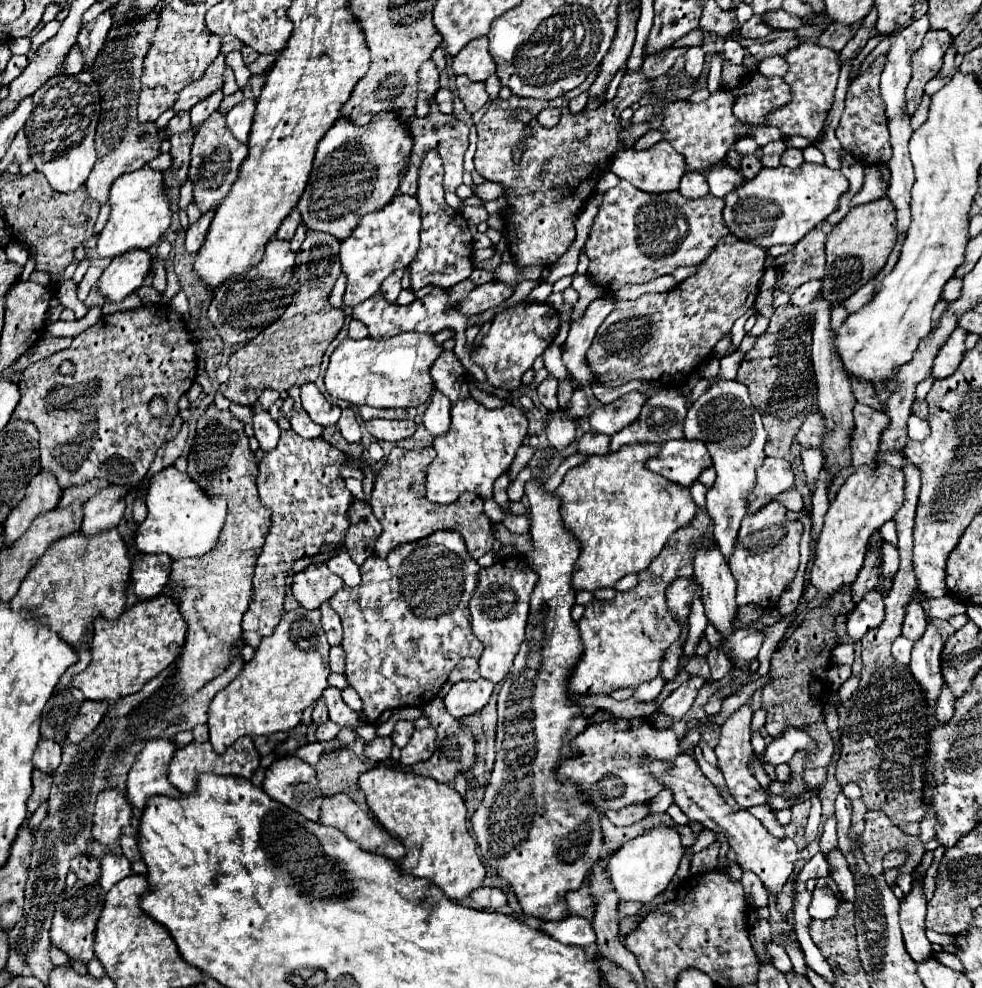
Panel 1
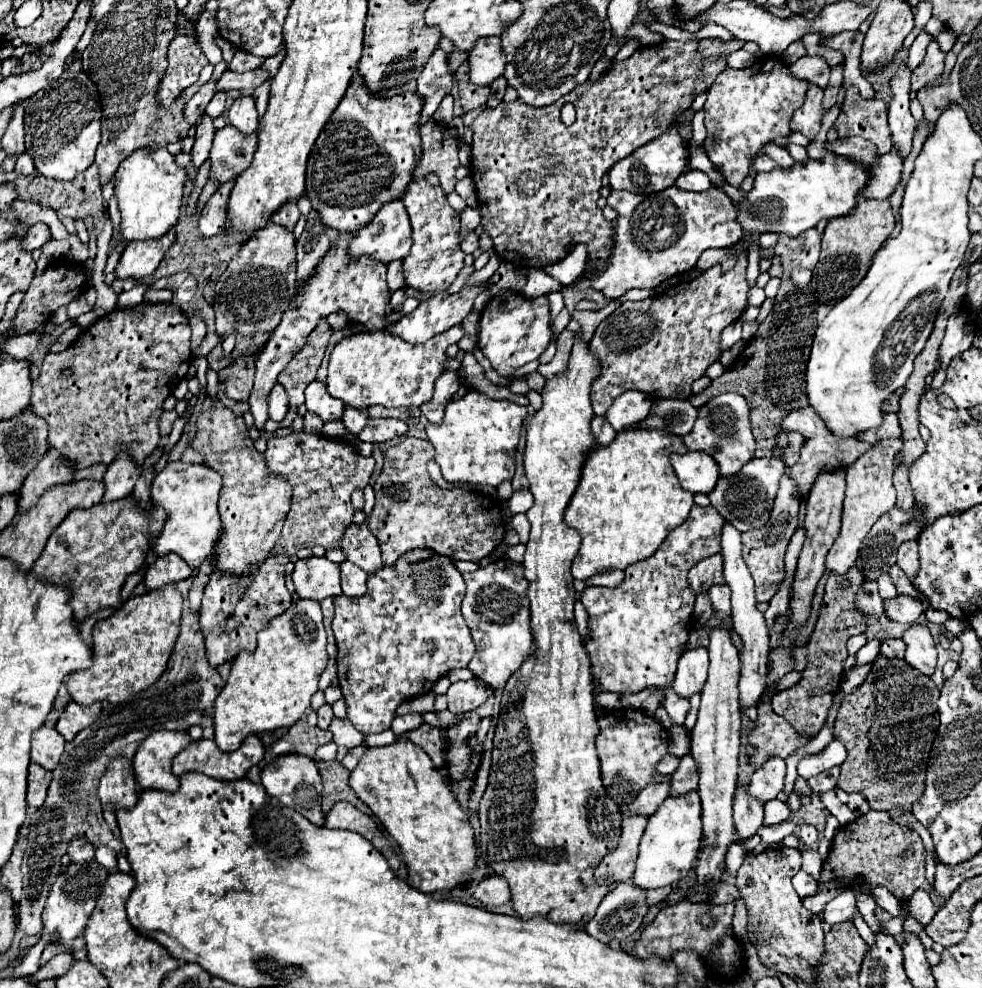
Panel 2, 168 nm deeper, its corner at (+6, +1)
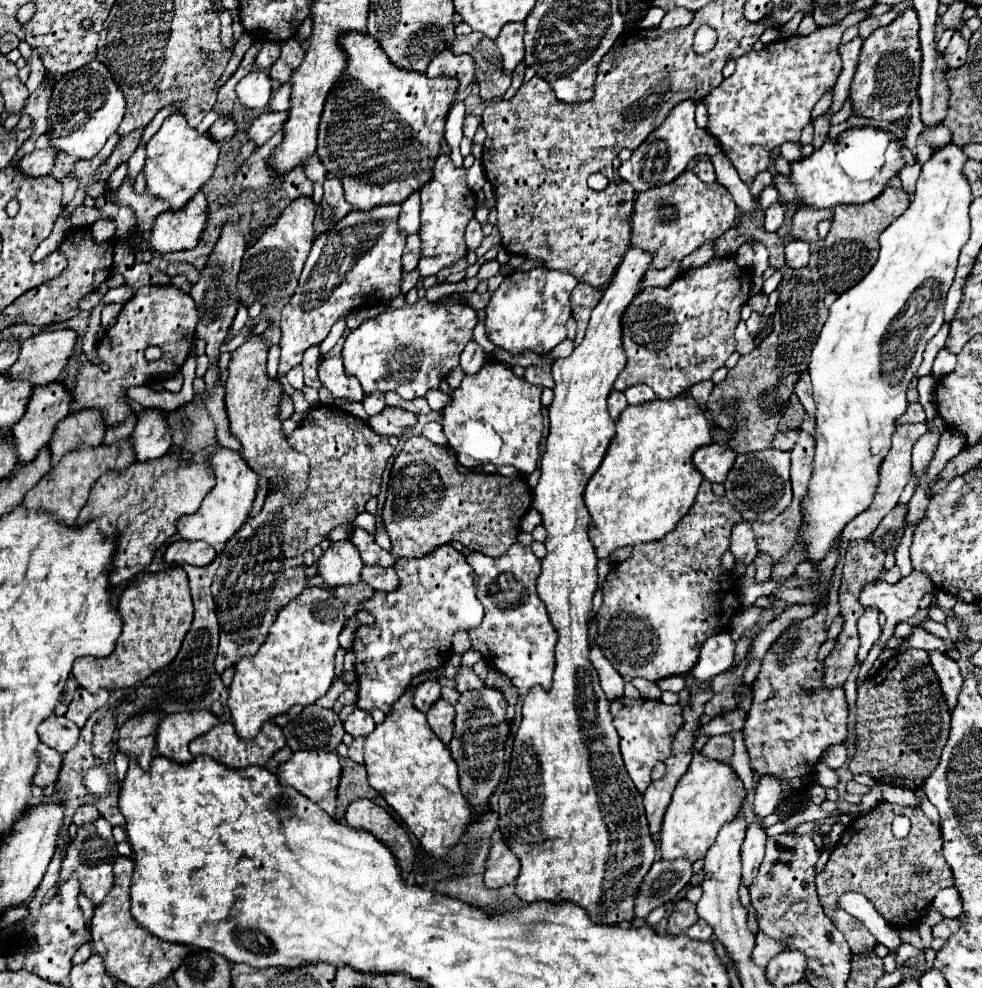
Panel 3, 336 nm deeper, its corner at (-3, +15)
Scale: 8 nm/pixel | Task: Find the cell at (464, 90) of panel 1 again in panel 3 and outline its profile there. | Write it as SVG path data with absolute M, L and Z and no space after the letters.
M472 32L470 36L458 36L452 46L454 52L468 52L474 58L482 100L500 98L508 90L510 76L502 72L502 58L492 40L480 36L480 32Z

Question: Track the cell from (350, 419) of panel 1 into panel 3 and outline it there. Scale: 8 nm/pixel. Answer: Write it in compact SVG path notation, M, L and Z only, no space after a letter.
M372 392L372 394L364 396L364 398L362 398L362 406L364 406L364 410L366 410L368 416L374 416L374 414L382 412L384 406L386 406L384 394L382 394L382 392Z

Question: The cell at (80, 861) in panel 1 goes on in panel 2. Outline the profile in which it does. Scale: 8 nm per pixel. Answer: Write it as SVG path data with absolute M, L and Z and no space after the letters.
M77 836L73 838L73 842L69 842L67 846L67 854L71 858L71 862L77 862L77 864L85 864L85 862L91 862L93 856L95 856L95 848L93 844L83 838L83 836Z

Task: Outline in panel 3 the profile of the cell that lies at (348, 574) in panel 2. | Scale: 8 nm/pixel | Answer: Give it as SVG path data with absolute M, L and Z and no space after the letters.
M362 566L360 572L362 582L370 584L374 590L386 590L390 592L394 586L398 586L398 578L394 576L392 568L382 568L382 566Z

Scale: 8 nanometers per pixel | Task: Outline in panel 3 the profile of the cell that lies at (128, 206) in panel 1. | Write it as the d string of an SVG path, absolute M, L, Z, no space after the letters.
M178 112L168 116L160 130L146 144L146 162L142 174L146 178L146 192L154 198L162 198L168 202L170 210L180 210L184 204L200 192L206 180L212 176L218 160L218 144L208 138L208 134L198 134L194 128L186 124Z

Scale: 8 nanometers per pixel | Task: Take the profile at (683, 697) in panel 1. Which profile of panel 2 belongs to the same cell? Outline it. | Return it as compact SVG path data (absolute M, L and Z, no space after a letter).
M707 648L685 650L679 658L679 668L671 688L683 698L691 698L693 694L699 694L705 686L707 668L709 668Z

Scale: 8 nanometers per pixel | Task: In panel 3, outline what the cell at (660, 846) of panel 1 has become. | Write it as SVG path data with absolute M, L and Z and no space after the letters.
M694 752L690 768L678 780L670 806L666 808L664 822L660 828L660 860L678 860L686 858L690 862L702 860L708 848L714 844L716 834L722 824L730 822L736 816L744 800L742 782L734 776L728 764L718 764L716 760L706 760Z

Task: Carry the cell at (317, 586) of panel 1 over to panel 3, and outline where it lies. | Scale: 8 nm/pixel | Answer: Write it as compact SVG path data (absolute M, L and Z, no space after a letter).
M350 540L332 542L318 558L318 576L330 586L360 582L360 568L362 560Z

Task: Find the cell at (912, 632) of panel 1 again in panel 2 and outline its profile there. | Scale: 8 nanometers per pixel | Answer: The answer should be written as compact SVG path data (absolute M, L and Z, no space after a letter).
M919 624L909 626L909 630L903 636L903 642L907 644L905 660L913 668L917 668L921 674L933 676L937 666L937 650L935 650L935 642L929 628Z

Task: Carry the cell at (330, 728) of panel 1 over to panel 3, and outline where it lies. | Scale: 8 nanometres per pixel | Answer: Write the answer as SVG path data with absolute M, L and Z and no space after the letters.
M316 704L306 706L302 714L290 720L284 728L286 744L296 750L324 750L334 752L342 742L344 726L334 710Z

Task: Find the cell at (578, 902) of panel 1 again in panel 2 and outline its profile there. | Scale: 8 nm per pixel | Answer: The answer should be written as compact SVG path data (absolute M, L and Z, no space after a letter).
M647 814L625 816L619 846L603 858L601 866L597 866L595 870L597 880L605 878L613 884L619 884L619 882L629 882L633 878L635 860L639 852L639 840L641 840L641 834L645 832L647 818L649 818Z

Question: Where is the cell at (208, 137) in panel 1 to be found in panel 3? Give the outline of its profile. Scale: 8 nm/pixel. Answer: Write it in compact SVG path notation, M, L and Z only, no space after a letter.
M264 112L250 122L250 126L246 128L246 136L258 148L266 140L270 140L278 130L282 130L284 122L286 122L286 112Z

